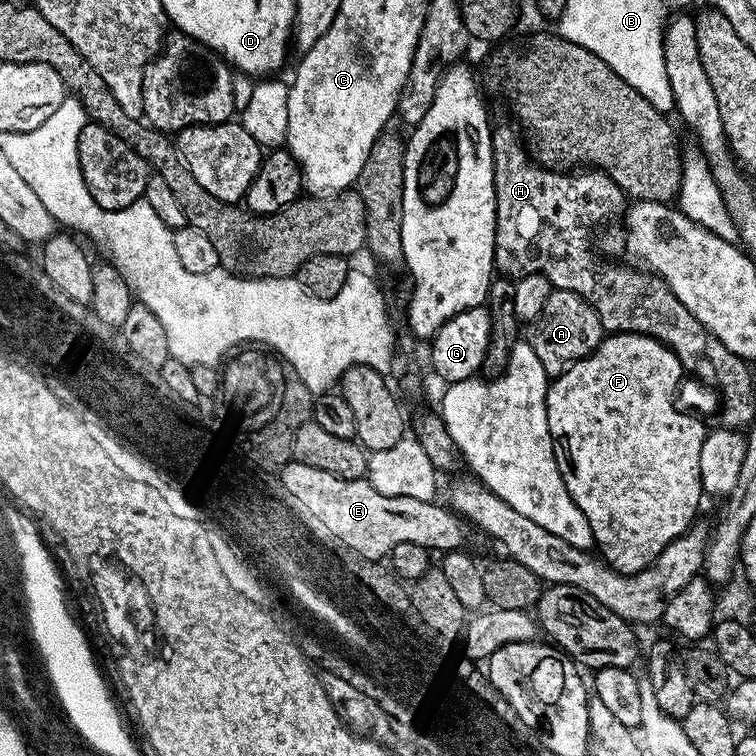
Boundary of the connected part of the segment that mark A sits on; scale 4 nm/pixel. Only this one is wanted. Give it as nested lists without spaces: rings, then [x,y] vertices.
[[[561,288],[555,289],[550,298],[546,298],[542,314],[531,321],[530,328],[532,333],[527,333],[527,342],[534,346],[534,354],[538,354],[538,362],[542,362],[542,370],[546,370],[549,378],[560,376],[570,366],[589,356],[604,341],[606,335],[595,310],[578,294]]]

